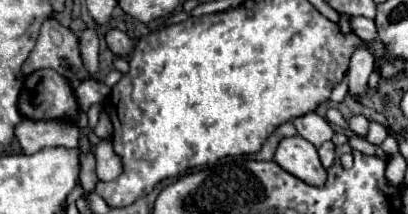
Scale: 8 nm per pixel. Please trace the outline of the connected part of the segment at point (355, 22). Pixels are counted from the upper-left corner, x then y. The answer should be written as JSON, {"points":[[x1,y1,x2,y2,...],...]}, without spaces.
{"points":[[349,17,351,23,351,31,363,39,363,41,375,41,377,39,377,27,373,19,365,19,365,17]]}

